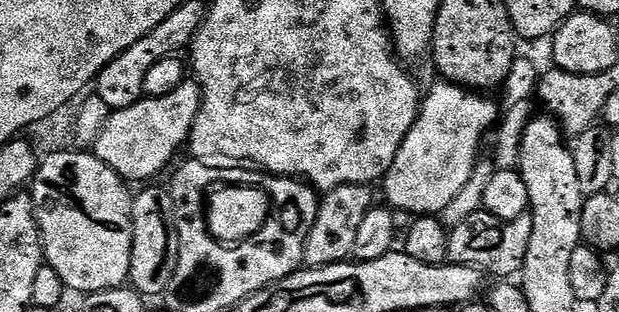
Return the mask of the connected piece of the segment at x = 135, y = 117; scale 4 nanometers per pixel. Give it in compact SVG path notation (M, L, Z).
M187 80L176 92L168 92L168 96L143 97L142 101L132 104L132 108L113 111L98 132L97 156L131 183L157 179L154 177L173 160L174 153L189 143L201 107L202 87L197 81Z

